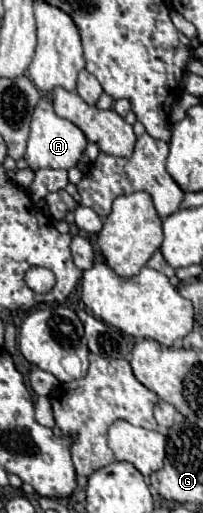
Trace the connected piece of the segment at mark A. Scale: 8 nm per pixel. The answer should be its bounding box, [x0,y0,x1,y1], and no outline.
[24,99,88,171]

